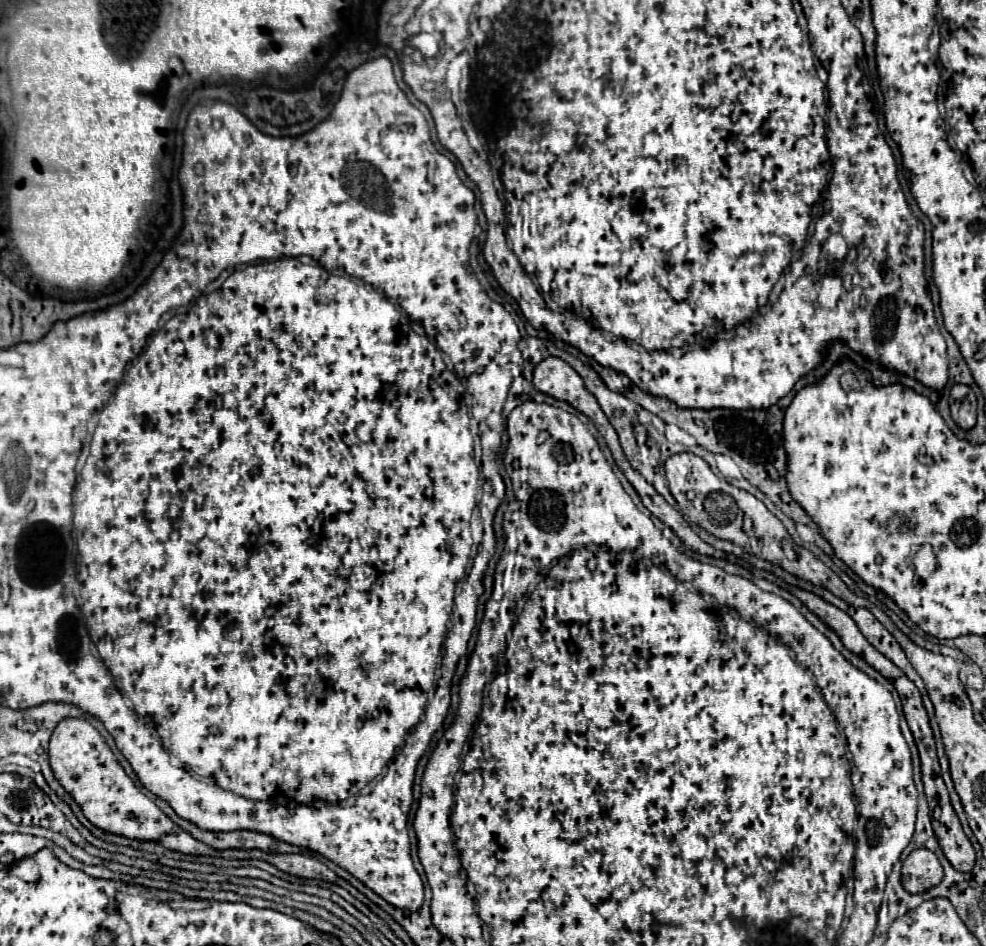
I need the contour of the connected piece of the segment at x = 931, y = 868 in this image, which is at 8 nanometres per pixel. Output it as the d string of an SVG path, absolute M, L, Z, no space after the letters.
M914 849L902 865L902 885L908 893L922 893L942 881L942 865L928 849Z

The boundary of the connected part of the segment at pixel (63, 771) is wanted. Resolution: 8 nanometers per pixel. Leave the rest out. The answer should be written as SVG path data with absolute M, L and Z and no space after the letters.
M64 719L58 723L58 727L52 733L50 747L50 765L60 781L60 785L74 797L74 801L80 805L84 817L110 833L124 835L128 839L142 839L142 841L156 841L164 845L166 849L188 853L188 855L212 855L212 857L226 857L226 859L264 859L272 863L274 867L282 869L284 873L304 877L304 879L322 879L336 883L344 889L348 889L352 895L358 895L358 891L340 879L334 871L330 871L324 863L310 855L278 855L278 853L264 853L258 849L244 851L244 849L212 849L210 845L204 845L202 841L196 841L190 833L184 833L164 811L160 811L154 801L150 801L126 775L122 765L116 761L114 753L106 745L104 737L86 721L86 719Z

